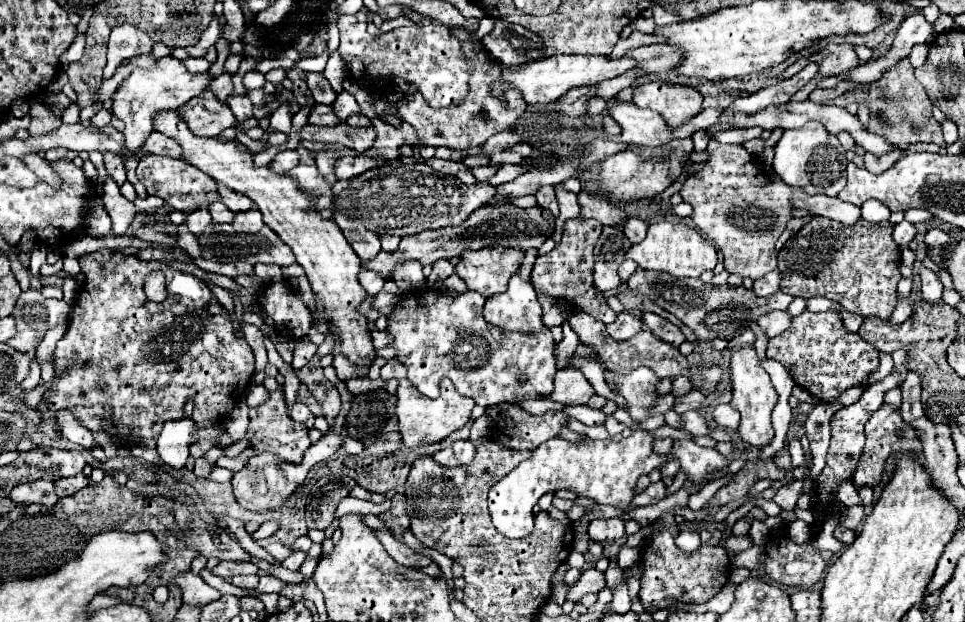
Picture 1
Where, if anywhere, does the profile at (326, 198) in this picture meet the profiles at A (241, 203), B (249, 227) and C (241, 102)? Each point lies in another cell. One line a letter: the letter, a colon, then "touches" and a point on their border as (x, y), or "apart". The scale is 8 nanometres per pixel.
A: apart
B: apart
C: apart

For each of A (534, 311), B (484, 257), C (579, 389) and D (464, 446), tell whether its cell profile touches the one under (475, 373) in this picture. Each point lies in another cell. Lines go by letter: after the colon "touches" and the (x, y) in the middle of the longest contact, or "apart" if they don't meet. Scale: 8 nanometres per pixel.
A: touches (503, 327)
B: touches (478, 293)
C: touches (553, 384)
D: apart

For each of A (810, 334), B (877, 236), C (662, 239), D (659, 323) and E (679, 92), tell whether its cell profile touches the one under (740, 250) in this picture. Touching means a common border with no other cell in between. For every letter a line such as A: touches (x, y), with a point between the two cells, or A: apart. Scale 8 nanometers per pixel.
A: apart
B: touches (837, 221)
C: touches (709, 240)
D: apart
E: apart

